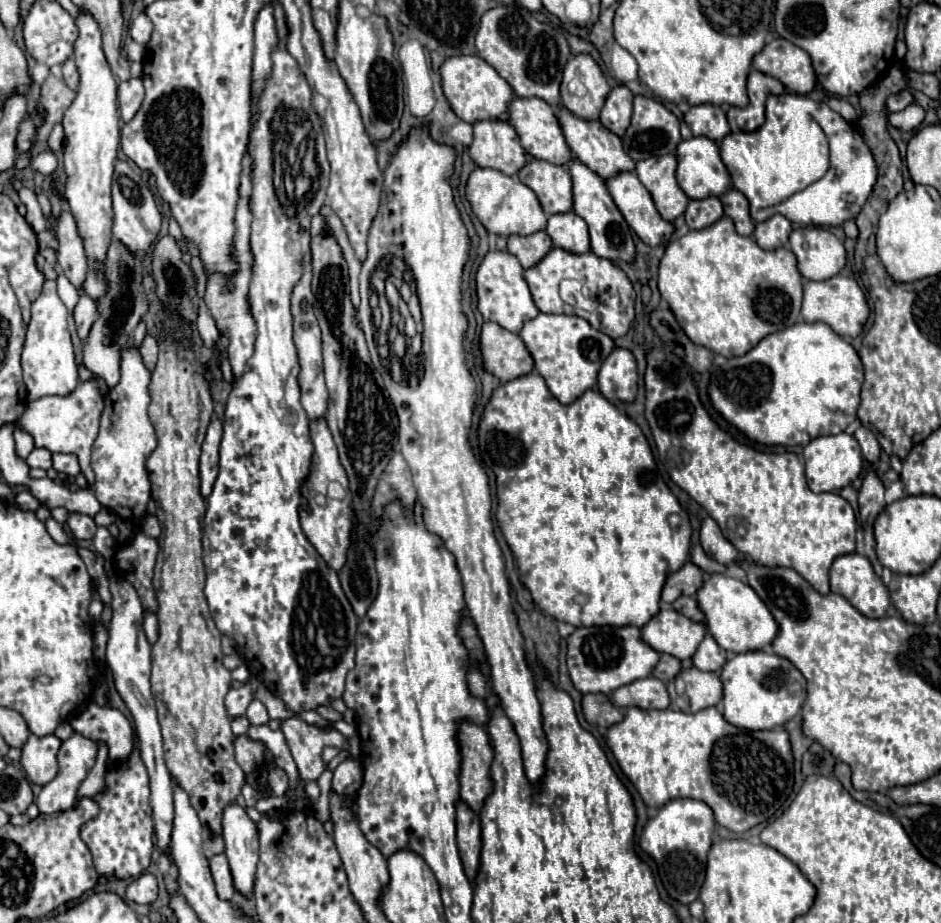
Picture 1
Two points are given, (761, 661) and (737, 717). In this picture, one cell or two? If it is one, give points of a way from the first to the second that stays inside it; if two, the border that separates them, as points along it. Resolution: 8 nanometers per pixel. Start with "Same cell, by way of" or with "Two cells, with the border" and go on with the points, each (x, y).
Same cell, by way of (742, 665), (743, 714)

